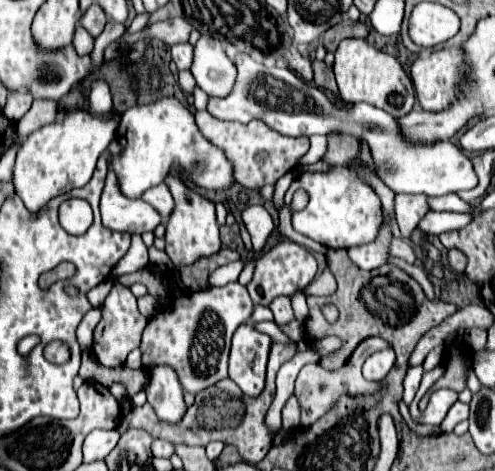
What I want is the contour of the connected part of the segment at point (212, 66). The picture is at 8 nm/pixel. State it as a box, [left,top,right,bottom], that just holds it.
[190,36,236,98]

